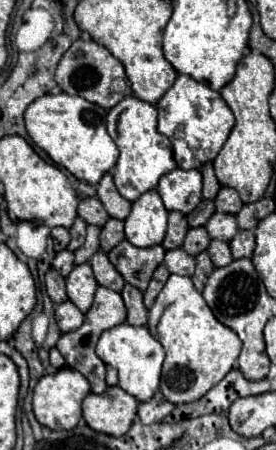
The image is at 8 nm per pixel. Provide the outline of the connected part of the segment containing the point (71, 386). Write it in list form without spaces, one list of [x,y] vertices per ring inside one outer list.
[[[62,367],[54,373],[48,373],[44,375],[36,389],[34,389],[34,415],[38,419],[40,425],[44,427],[50,427],[52,431],[62,431],[62,429],[74,429],[78,425],[78,419],[82,417],[82,399],[90,393],[90,383],[88,379],[70,369],[70,367]]]

